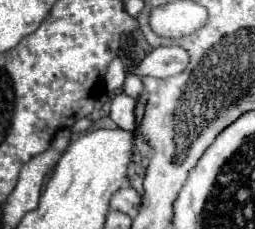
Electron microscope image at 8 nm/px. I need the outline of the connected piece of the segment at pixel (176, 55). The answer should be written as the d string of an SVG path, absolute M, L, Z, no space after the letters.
M161 46L155 48L147 58L139 64L131 66L131 74L137 76L155 76L155 78L169 78L183 72L189 64L189 54L181 46Z

